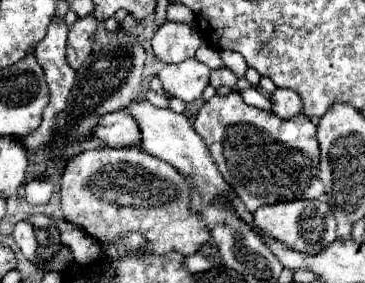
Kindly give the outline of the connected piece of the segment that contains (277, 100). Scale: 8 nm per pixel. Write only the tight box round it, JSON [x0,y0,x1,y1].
[272,88,302,118]

